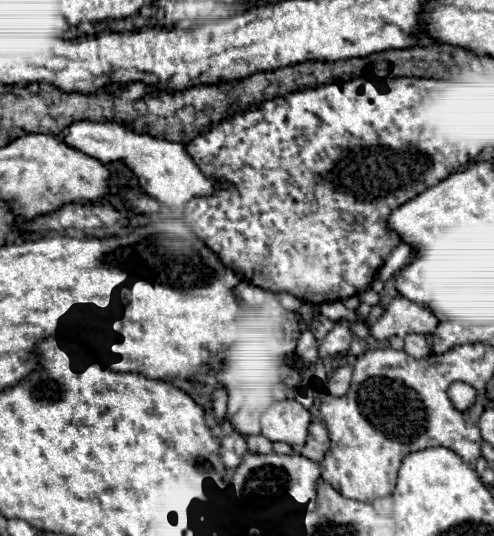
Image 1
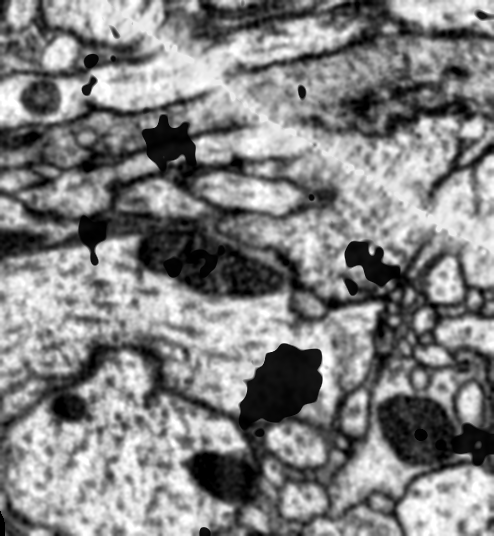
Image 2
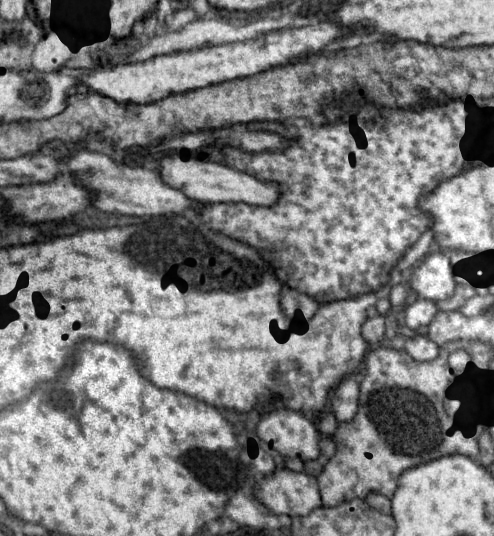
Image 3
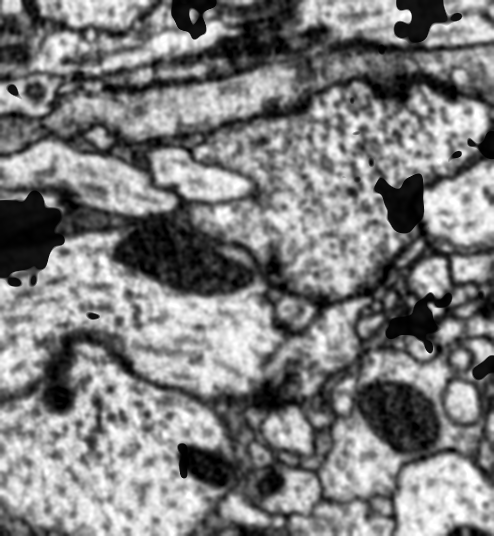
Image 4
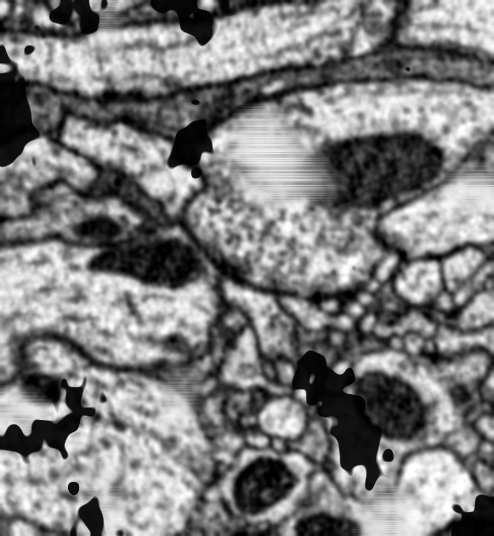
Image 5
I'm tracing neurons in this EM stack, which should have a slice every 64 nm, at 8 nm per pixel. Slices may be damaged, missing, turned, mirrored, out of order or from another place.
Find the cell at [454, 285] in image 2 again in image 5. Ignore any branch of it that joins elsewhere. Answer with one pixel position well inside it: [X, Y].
[420, 283]

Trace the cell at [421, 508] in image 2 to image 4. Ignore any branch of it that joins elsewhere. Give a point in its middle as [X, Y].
[446, 510]

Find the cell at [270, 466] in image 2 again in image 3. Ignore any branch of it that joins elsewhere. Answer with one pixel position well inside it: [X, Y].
[262, 460]

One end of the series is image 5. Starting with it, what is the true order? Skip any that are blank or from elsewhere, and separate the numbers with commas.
5, 1, 4, 3, 2

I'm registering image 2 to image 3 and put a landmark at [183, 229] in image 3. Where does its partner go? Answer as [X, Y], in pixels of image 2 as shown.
[190, 234]

